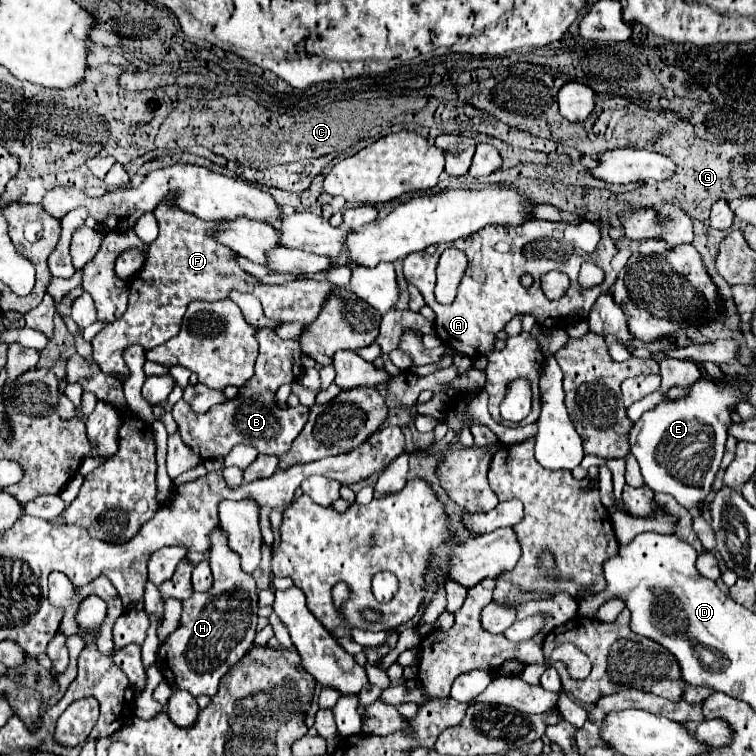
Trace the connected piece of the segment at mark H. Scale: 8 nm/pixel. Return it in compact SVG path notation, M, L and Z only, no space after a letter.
M216 529L210 535L208 563L214 563L214 585L206 593L194 593L186 599L180 627L160 645L156 665L162 671L168 685L186 689L194 697L216 695L220 677L236 665L254 643L258 589L252 575L240 569L240 555L228 547L228 535L224 529Z

